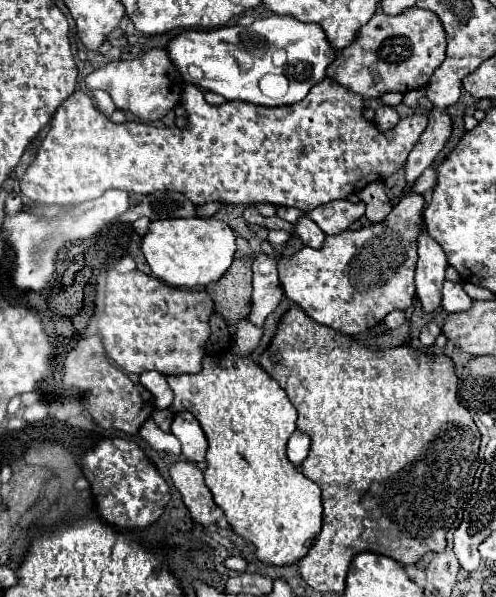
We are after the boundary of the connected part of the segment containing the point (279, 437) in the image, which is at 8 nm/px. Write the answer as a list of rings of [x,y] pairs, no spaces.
[[[227,351],[227,356],[206,355],[203,358],[203,370],[199,374],[169,376],[167,382],[175,394],[171,410],[191,412],[207,434],[209,450],[205,458],[205,484],[209,486],[215,504],[225,512],[231,528],[255,546],[255,556],[263,564],[295,566],[303,554],[311,550],[317,534],[321,532],[323,504],[319,486],[297,472],[285,454],[285,446],[295,432],[297,420],[297,410],[289,402],[285,390],[255,362],[237,357],[231,351]]]

